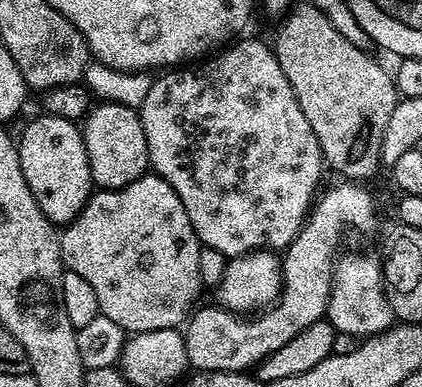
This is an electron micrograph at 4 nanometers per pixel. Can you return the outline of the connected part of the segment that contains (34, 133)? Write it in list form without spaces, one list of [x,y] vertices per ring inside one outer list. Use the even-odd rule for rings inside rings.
[[[38,115],[23,129],[23,134],[18,134],[19,158],[21,171],[25,175],[25,183],[29,183],[29,191],[33,191],[33,199],[45,211],[45,215],[56,227],[66,227],[71,220],[87,206],[93,192],[89,155],[85,151],[83,130],[76,122],[69,119],[57,119],[46,115]]]

